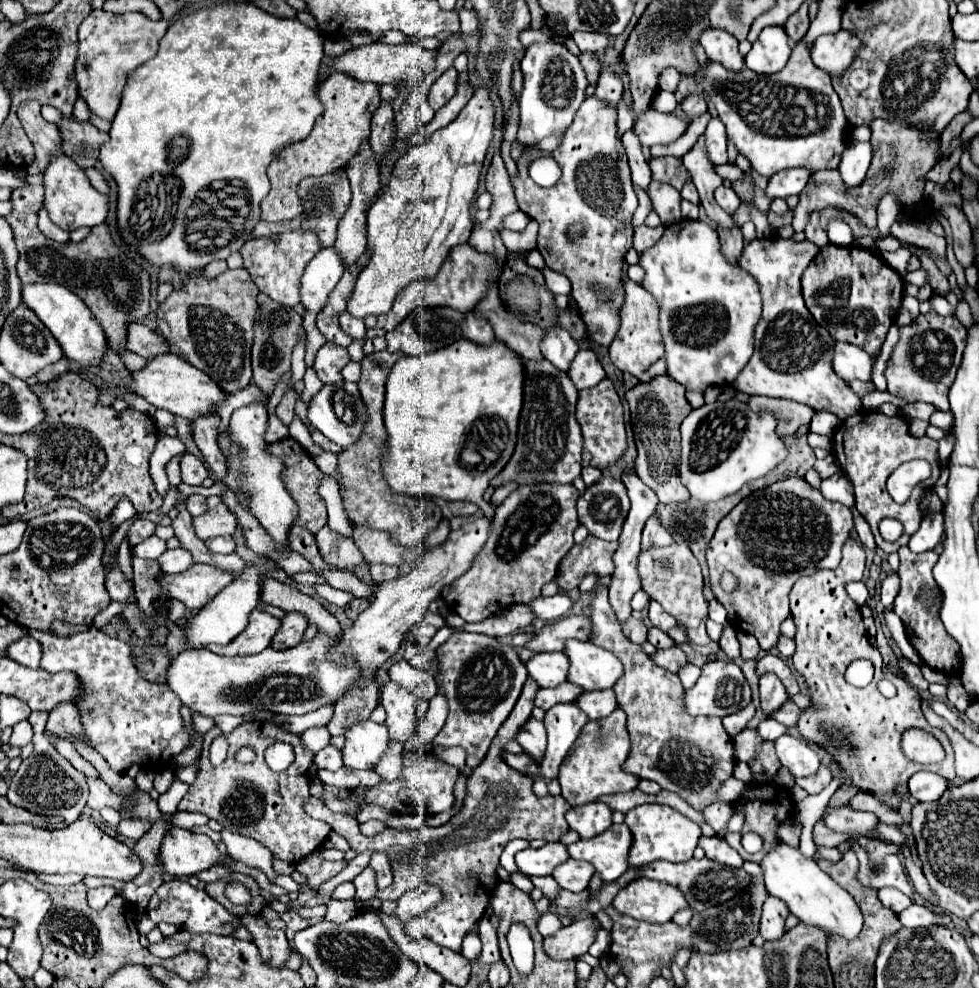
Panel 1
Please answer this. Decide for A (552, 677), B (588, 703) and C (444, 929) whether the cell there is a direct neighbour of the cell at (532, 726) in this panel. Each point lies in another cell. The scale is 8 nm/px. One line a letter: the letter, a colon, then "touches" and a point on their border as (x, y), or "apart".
A: apart
B: apart
C: touches (521, 726)

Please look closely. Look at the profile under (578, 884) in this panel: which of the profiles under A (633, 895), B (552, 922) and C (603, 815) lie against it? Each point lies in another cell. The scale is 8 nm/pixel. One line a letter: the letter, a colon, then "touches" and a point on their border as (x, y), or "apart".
A: apart
B: apart
C: apart

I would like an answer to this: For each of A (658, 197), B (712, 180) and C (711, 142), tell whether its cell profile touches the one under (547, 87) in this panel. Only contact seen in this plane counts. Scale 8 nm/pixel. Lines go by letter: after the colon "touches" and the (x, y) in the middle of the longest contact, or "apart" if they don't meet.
A: apart
B: apart
C: apart

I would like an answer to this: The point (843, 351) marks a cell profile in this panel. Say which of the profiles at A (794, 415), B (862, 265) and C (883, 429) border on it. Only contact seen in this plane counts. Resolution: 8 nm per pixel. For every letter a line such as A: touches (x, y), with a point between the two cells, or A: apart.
A: apart
B: touches (855, 345)
C: apart

